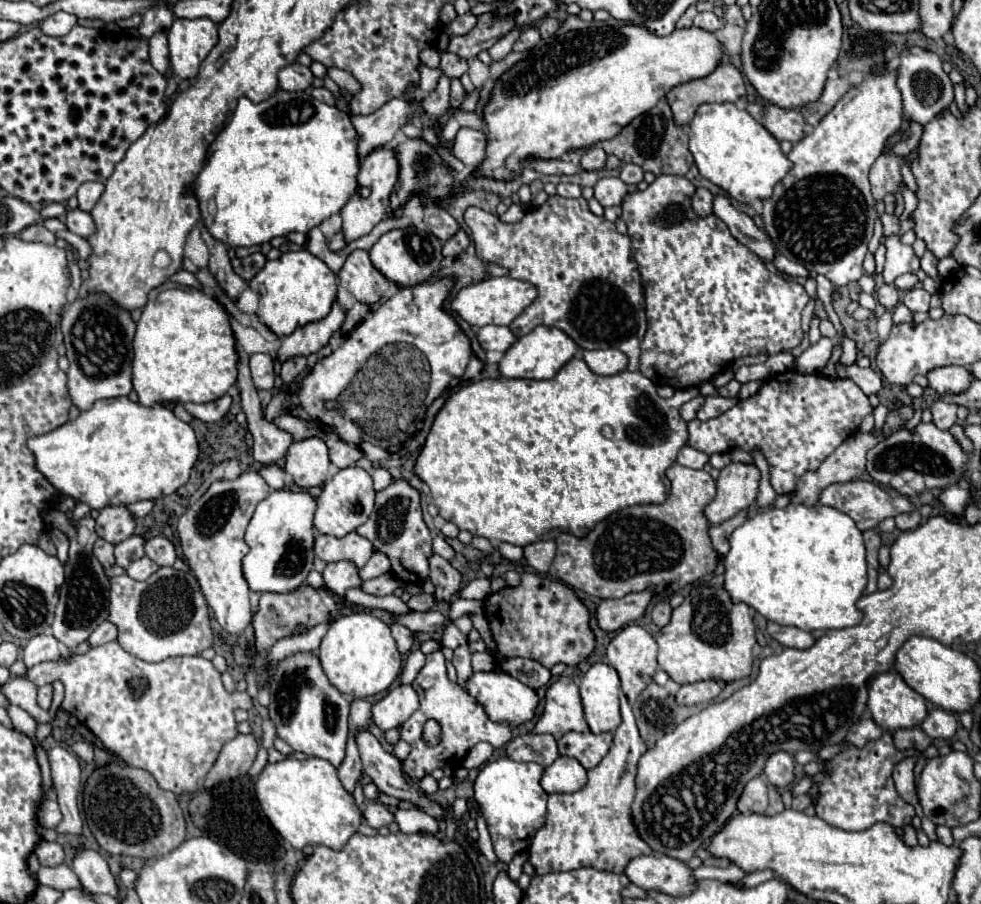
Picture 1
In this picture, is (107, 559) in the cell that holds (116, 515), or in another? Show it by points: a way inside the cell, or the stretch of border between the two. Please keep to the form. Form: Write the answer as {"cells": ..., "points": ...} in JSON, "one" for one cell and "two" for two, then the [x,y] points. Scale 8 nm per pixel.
{"cells":"two","points":[[98,538],[103,538],[103,540],[106,540],[107,542],[110,542],[114,545]]}

